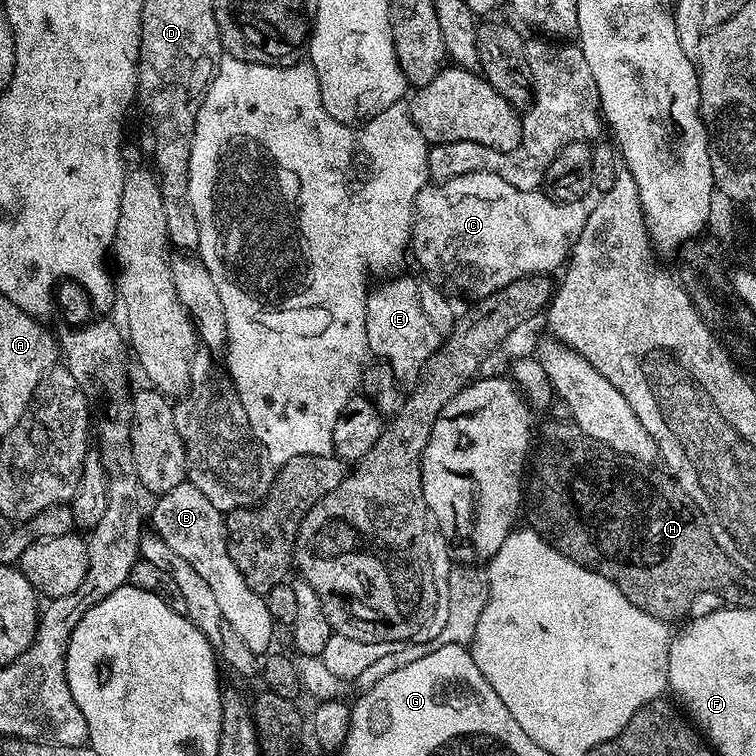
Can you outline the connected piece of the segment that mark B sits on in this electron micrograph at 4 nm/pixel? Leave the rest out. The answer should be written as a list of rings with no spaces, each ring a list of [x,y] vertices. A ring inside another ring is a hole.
[[[187,482],[174,486],[174,490],[163,493],[157,500],[160,501],[150,508],[151,531],[160,536],[162,542],[178,554],[178,558],[186,558],[186,562],[190,562],[190,566],[202,576],[218,601],[226,622],[234,626],[234,634],[238,634],[252,652],[267,653],[273,647],[274,621],[270,618],[270,610],[266,610],[264,597],[246,586],[238,566],[234,566],[234,558],[230,558],[224,516],[213,506],[210,498],[202,494],[202,490]]]

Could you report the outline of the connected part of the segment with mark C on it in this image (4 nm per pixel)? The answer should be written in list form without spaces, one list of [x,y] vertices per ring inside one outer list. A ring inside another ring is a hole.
[[[489,172],[429,182],[416,199],[410,252],[416,255],[421,270],[428,275],[425,276],[427,283],[448,294],[461,292],[472,296],[468,298],[489,296],[523,276],[555,273],[555,268],[559,269],[567,261],[588,217],[589,205],[580,200],[583,199],[553,198],[540,190],[527,192]]]

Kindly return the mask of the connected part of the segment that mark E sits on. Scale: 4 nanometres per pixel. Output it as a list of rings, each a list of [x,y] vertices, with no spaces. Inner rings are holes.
[[[399,276],[385,279],[369,291],[364,317],[369,353],[377,361],[387,364],[393,374],[404,382],[407,376],[419,377],[430,354],[439,348],[441,337],[436,335],[434,326],[430,326],[426,314],[422,314],[422,302],[418,298],[420,284],[408,276]]]

